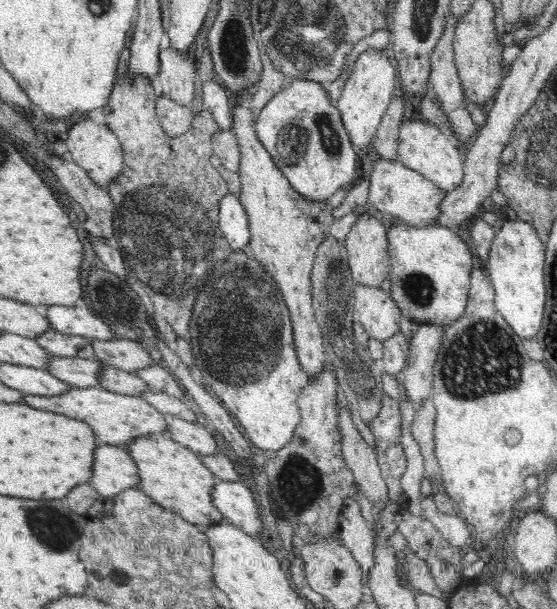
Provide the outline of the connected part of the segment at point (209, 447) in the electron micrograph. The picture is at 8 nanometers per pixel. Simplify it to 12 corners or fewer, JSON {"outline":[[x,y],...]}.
{"outline":[[167,415],[167,435],[198,455],[216,439],[198,421]]}

